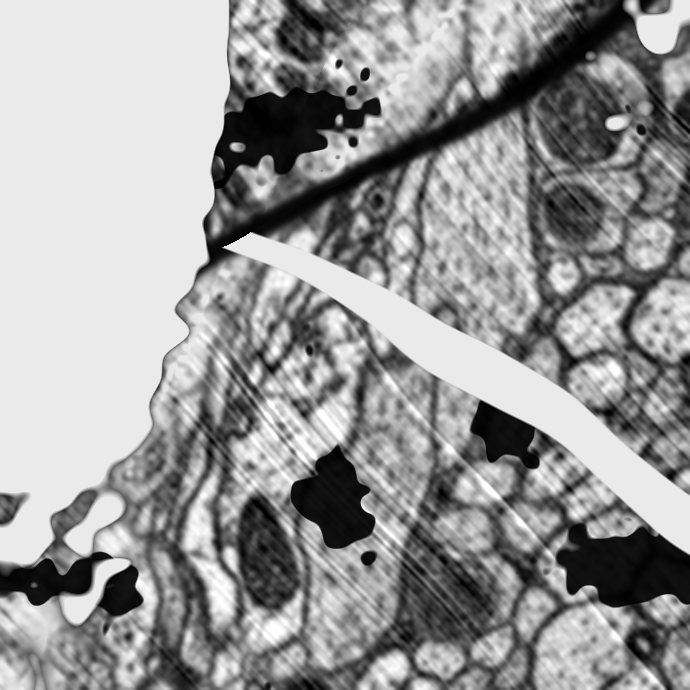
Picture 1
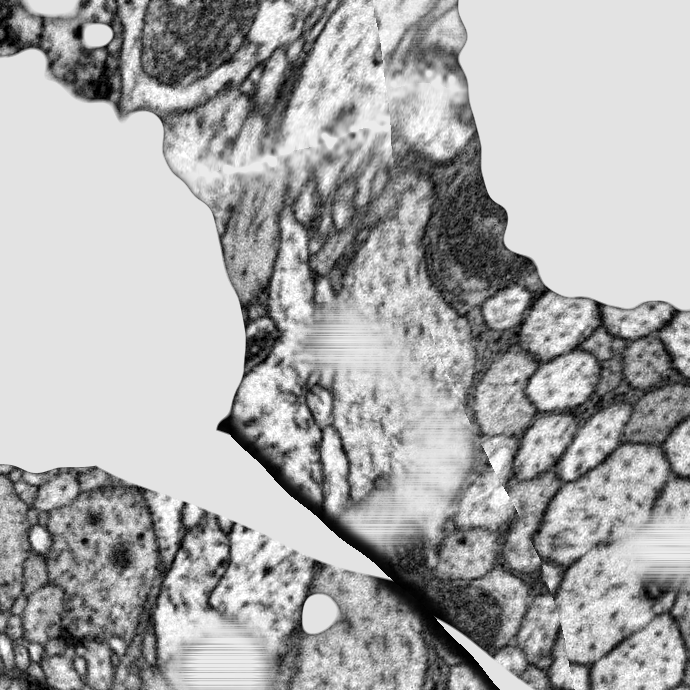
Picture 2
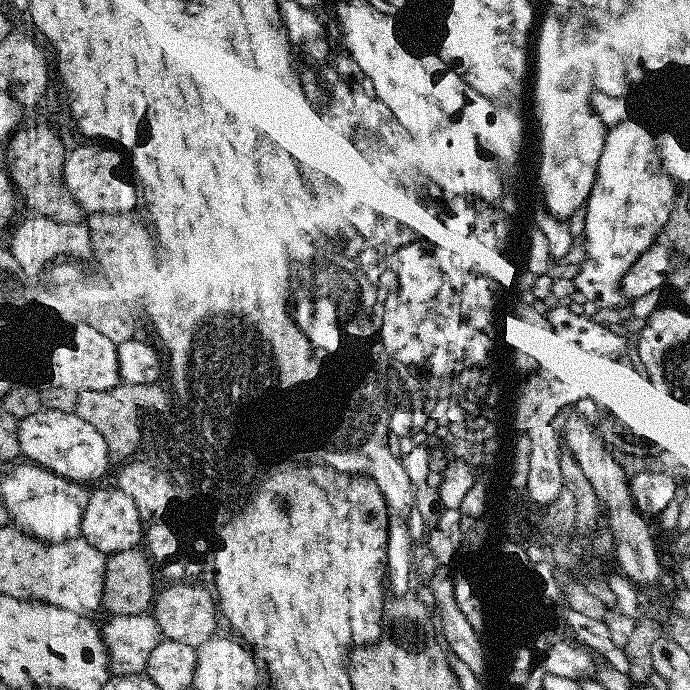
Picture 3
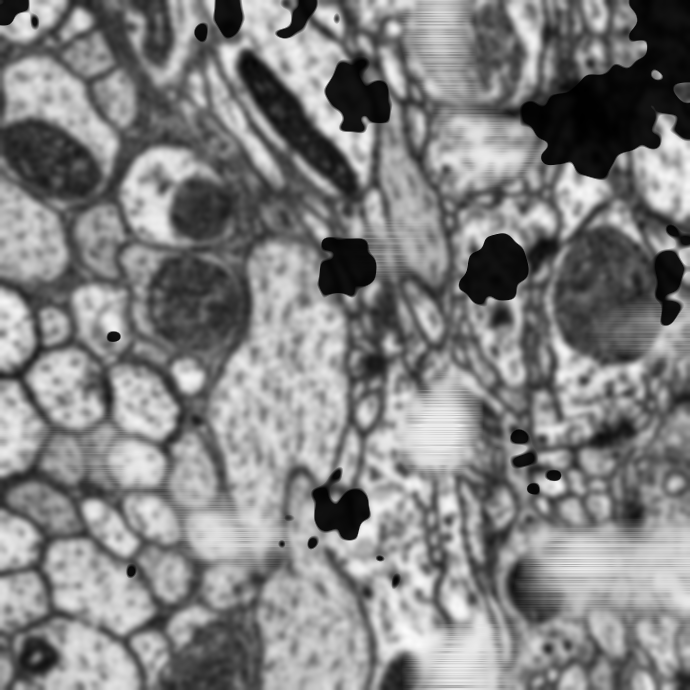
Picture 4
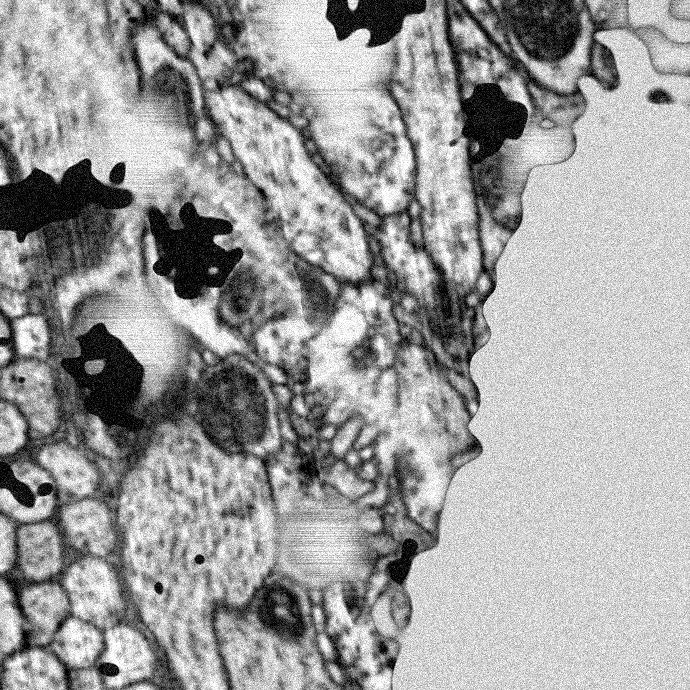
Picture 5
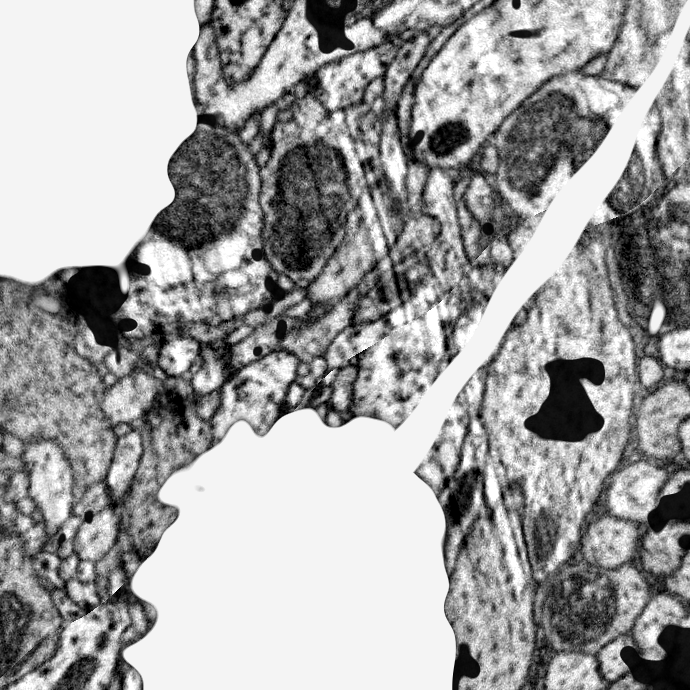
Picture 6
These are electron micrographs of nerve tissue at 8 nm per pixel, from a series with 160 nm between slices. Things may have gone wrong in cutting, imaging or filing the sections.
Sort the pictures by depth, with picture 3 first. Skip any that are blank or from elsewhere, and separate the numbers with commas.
3, 5, 6, 2, 4, 1

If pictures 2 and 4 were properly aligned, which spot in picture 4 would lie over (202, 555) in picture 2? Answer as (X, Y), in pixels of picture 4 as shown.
(459, 595)

